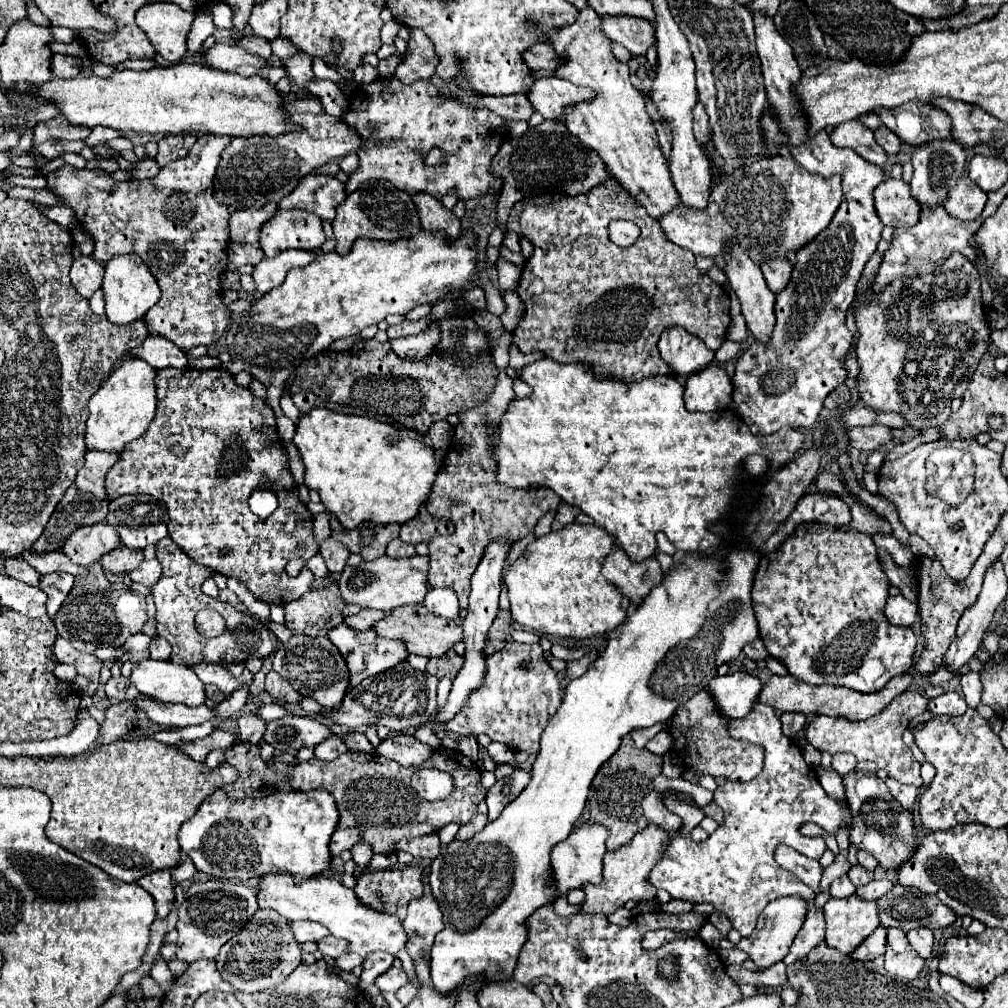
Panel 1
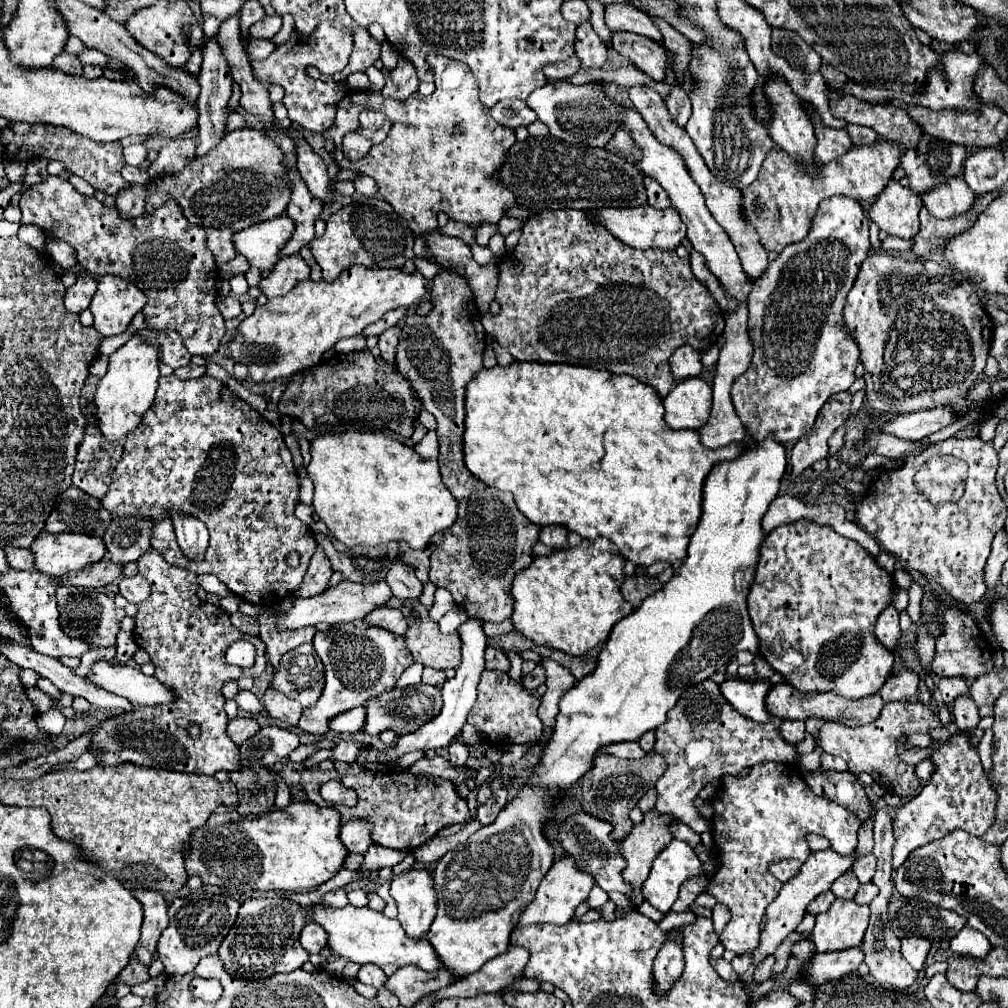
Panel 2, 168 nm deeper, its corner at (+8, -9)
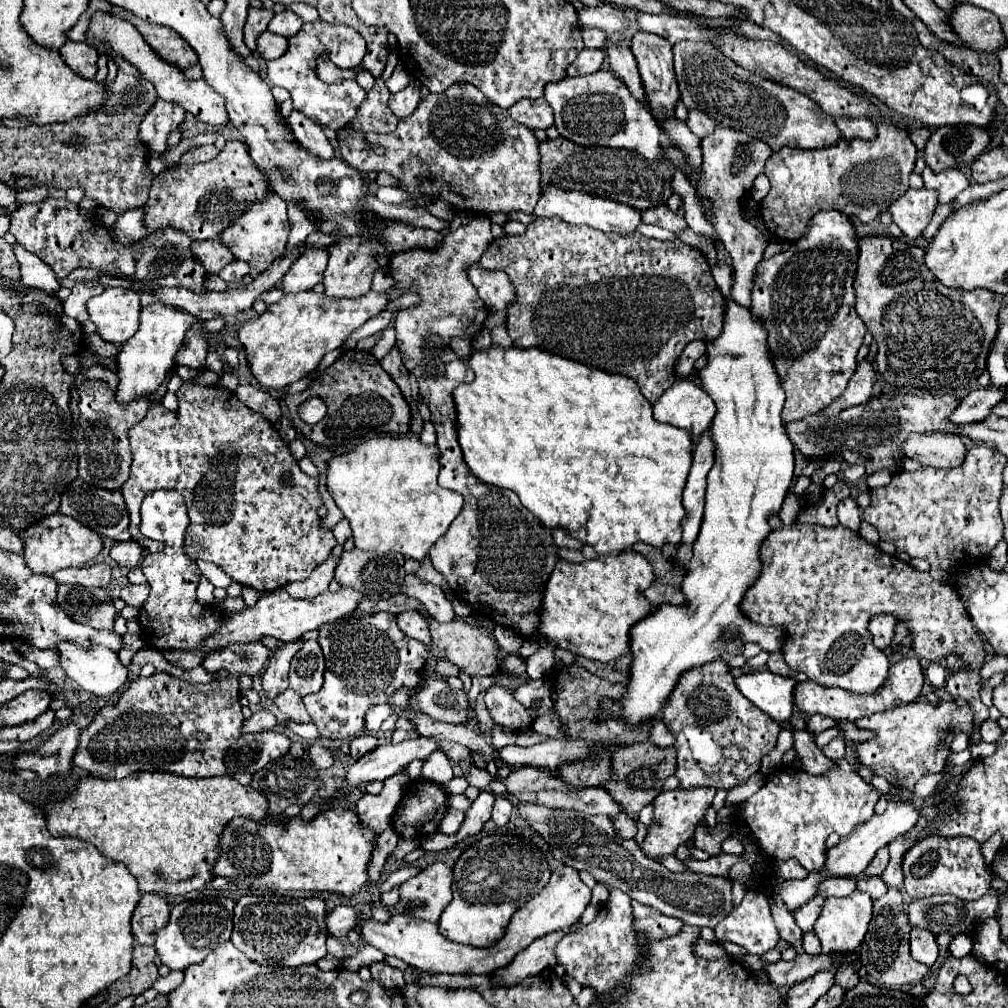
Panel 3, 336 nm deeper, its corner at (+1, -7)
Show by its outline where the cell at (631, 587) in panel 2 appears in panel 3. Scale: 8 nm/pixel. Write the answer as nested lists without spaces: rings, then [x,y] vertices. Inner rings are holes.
[[[656,581],[650,589],[644,591],[644,597],[654,605],[658,607],[660,603],[672,603],[672,605],[680,605],[684,601],[684,595],[680,593],[678,587],[672,587],[672,585],[664,585],[660,581]]]

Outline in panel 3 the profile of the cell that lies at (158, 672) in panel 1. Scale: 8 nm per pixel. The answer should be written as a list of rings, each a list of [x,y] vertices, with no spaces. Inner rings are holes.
[[[62,643],[62,645],[58,645],[58,651],[60,651],[62,669],[66,671],[66,675],[70,679],[74,679],[82,689],[90,691],[92,695],[110,697],[130,681],[130,675],[128,675],[130,669],[118,659],[118,653],[114,653],[112,649],[106,649],[102,645],[80,647],[80,645],[74,645],[74,643]]]

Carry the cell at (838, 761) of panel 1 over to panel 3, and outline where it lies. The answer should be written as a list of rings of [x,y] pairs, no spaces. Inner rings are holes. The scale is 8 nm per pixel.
[[[836,737],[836,739],[832,739],[822,751],[824,751],[826,757],[838,761],[838,759],[844,759],[844,755],[846,755],[846,743],[844,743],[842,737]]]

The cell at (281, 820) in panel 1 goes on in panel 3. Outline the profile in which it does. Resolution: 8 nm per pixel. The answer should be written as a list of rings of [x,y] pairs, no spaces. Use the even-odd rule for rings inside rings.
[[[326,809],[314,817],[314,821],[302,821],[298,815],[284,821],[254,821],[248,817],[232,819],[224,833],[220,833],[218,853],[212,873],[226,877],[236,887],[248,889],[276,889],[276,891],[330,891],[340,893],[344,897],[352,897],[360,891],[360,887],[368,881],[366,865],[372,857],[374,847],[374,833],[362,827],[358,815],[352,809]]]

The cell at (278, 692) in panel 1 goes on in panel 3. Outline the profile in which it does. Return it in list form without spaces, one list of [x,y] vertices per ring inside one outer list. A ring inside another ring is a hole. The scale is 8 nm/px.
[[[286,689],[284,693],[280,693],[276,699],[274,699],[276,707],[290,719],[298,721],[298,723],[308,723],[310,721],[310,715],[302,703],[302,697],[294,691],[294,689]]]

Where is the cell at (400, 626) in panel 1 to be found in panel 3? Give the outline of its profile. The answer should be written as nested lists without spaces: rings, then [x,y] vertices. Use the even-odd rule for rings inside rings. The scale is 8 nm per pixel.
[[[408,601],[408,609],[416,609],[422,613],[422,617],[426,617],[426,621],[430,625],[430,635],[432,635],[432,643],[428,647],[430,647],[430,655],[434,655],[436,661],[446,659],[448,663],[456,665],[460,671],[468,673],[470,677],[496,673],[496,669],[498,669],[498,647],[496,647],[496,641],[490,637],[490,633],[486,633],[482,627],[464,623],[460,619],[454,619],[450,623],[434,621],[434,619],[430,619],[430,613],[424,611],[424,605],[416,603],[416,607],[414,607],[414,601]]]

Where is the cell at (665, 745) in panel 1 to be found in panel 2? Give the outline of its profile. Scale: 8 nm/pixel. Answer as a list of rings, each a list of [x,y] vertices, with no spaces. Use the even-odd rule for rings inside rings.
[[[625,741],[625,743],[611,743],[607,747],[601,747],[595,755],[603,755],[603,753],[609,753],[609,755],[615,755],[619,759],[641,759],[645,755],[645,751],[639,747],[637,741]]]

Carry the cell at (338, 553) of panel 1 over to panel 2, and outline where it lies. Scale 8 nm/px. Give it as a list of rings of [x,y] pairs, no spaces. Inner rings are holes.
[[[317,547],[315,555],[311,557],[311,563],[309,563],[309,569],[303,577],[303,583],[301,587],[297,589],[297,595],[291,595],[291,597],[315,597],[319,593],[323,593],[327,587],[329,587],[329,577],[331,577],[331,565],[329,565],[329,559],[325,557],[323,549]]]

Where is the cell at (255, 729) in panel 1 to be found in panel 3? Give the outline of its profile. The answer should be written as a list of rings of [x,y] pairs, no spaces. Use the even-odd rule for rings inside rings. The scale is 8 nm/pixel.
[[[262,709],[262,711],[256,711],[250,719],[246,719],[242,723],[242,729],[240,733],[258,733],[258,731],[268,731],[268,729],[274,729],[276,727],[276,717],[272,711],[268,709]]]

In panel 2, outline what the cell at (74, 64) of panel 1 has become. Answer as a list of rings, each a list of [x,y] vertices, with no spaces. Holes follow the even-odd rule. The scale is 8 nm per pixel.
[[[59,53],[55,59],[53,59],[53,65],[57,69],[61,69],[63,73],[67,75],[83,75],[83,65],[79,63],[77,55],[71,55],[71,53]]]

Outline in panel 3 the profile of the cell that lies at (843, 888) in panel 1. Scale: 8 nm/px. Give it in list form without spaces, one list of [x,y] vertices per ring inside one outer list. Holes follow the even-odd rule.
[[[816,895],[812,901],[808,901],[806,905],[802,905],[800,909],[794,911],[794,919],[796,919],[798,927],[800,927],[804,933],[810,931],[812,925],[816,923],[816,919],[820,917],[822,905],[824,905],[824,897],[822,897],[822,895]]]

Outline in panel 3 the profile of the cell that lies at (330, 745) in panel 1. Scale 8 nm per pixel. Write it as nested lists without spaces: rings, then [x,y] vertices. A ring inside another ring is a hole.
[[[358,735],[350,741],[350,757],[352,759],[358,759],[358,757],[364,757],[366,753],[370,753],[370,749],[374,749],[378,745],[378,739],[372,737],[372,735]]]

